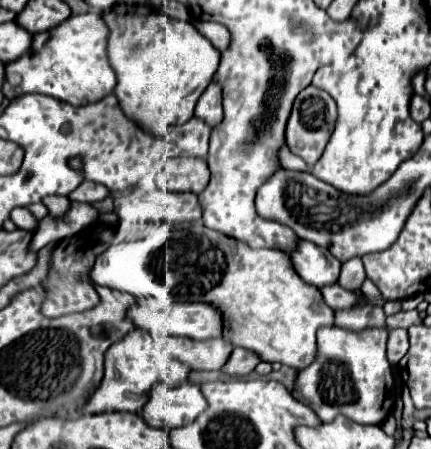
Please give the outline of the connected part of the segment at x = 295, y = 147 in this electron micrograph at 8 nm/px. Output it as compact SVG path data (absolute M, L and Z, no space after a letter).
M316 86L304 88L298 94L296 102L294 102L294 108L292 108L292 114L290 114L290 120L288 120L288 126L286 126L286 144L288 144L288 148L294 154L298 154L308 166L314 166L320 160L320 156L326 148L326 142L332 136L334 122L336 122L336 104L334 104L334 100L324 90L318 90Z

